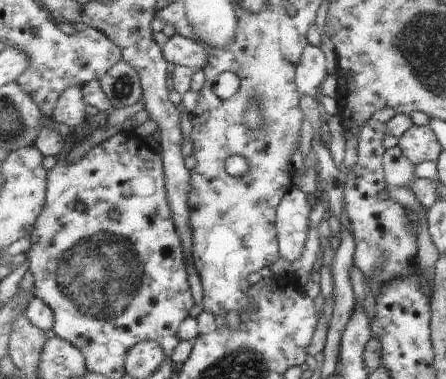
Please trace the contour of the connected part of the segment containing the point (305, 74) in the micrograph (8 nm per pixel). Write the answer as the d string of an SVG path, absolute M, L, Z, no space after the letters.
M308 45L298 67L297 84L304 95L317 97L329 77L329 65L325 51L319 46Z

